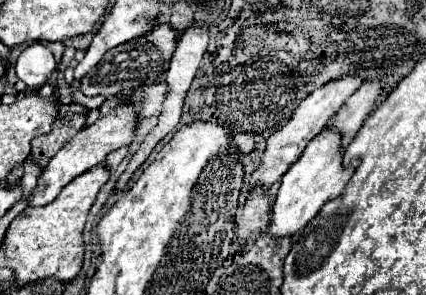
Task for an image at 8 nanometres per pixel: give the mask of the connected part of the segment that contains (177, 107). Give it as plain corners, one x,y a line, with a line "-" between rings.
191,23
191,25
183,31
183,35
179,37
177,49
175,49
175,53
173,53
173,57
171,57
171,65
169,65
169,69
167,69
167,73
165,73
167,93
165,93
165,99
163,99
163,109
161,109
159,121
157,121
157,125
147,133
147,137
143,139
143,143
141,143
139,149
135,151
135,155
131,157
127,169
125,169
125,171
121,173
121,177
117,179
115,191
123,189
123,187
127,185
127,181
129,181
131,175
137,171
137,167
141,167
141,165
145,163
145,159
151,155
153,147
155,147
169,131
173,131
173,129
177,127
179,117
181,117
183,99
185,99
185,95
187,95
187,91
189,91
189,87
191,87
191,81
193,81
193,77
195,77
195,73
197,73
197,67
199,67
199,63
201,63
201,59
203,59
203,53
205,53
205,49
207,49
207,43
209,43
209,29
207,29
207,25
199,25
199,23

